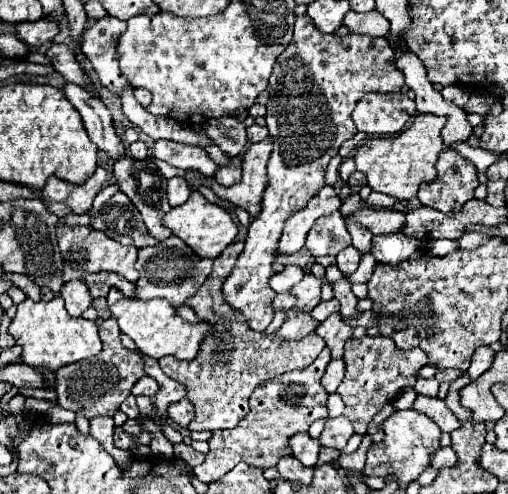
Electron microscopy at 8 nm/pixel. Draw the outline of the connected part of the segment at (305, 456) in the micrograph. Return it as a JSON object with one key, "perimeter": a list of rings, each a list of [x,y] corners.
{"perimeter":[[[296,434],[294,438],[290,438],[290,446],[294,458],[298,458],[302,466],[316,466],[318,450],[320,450],[318,440],[312,440],[308,434]]]}

